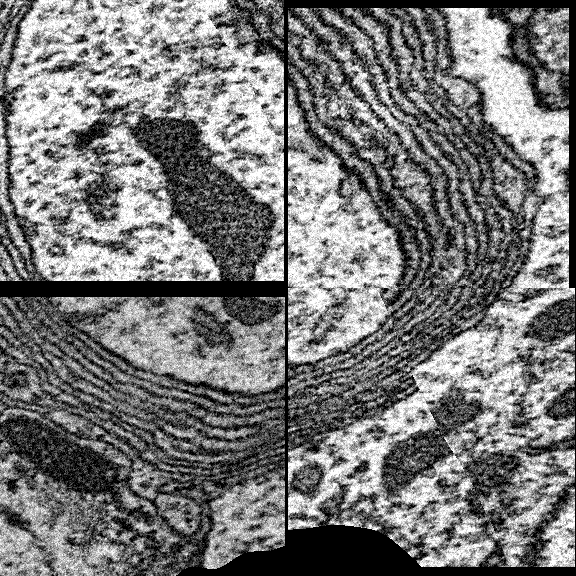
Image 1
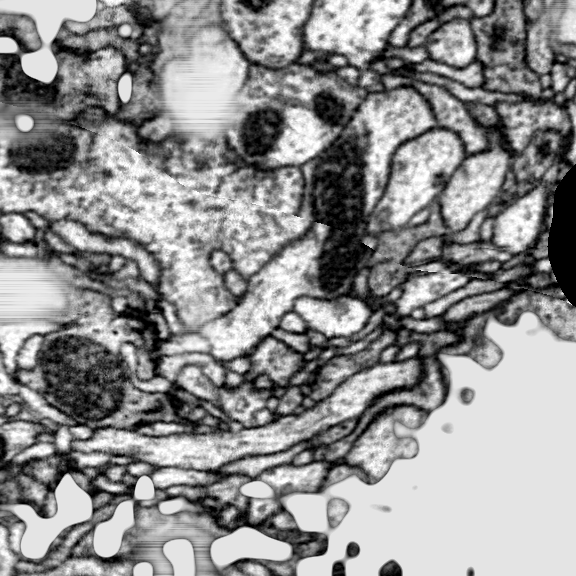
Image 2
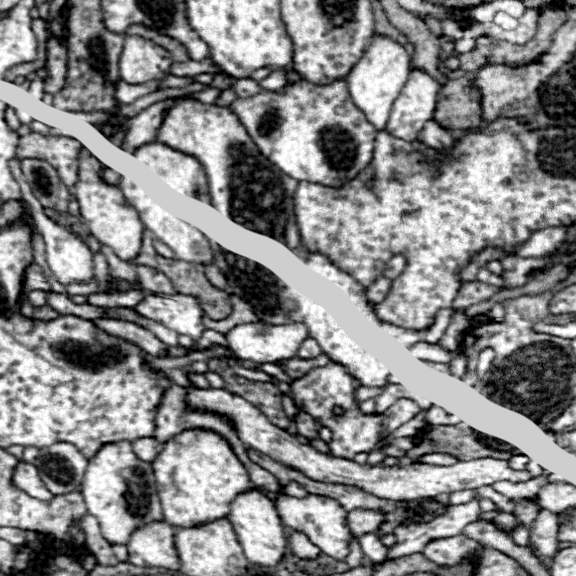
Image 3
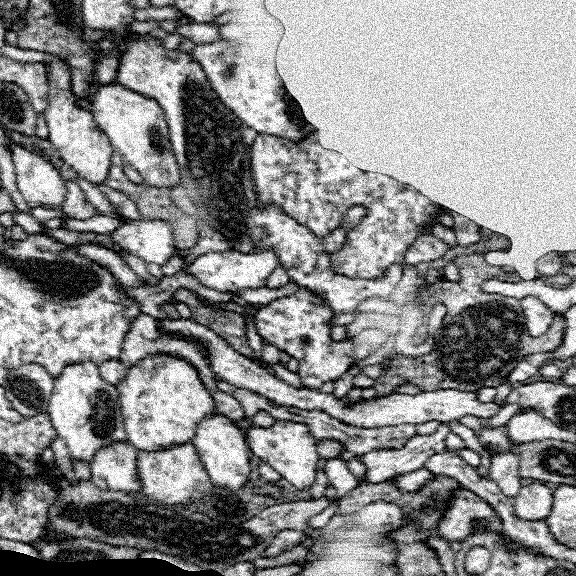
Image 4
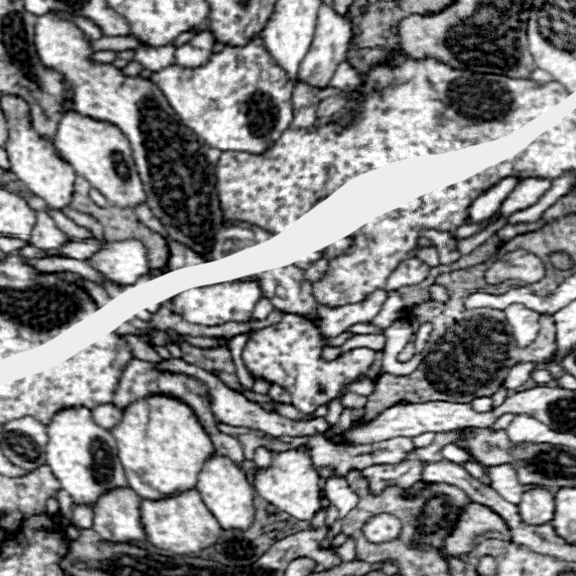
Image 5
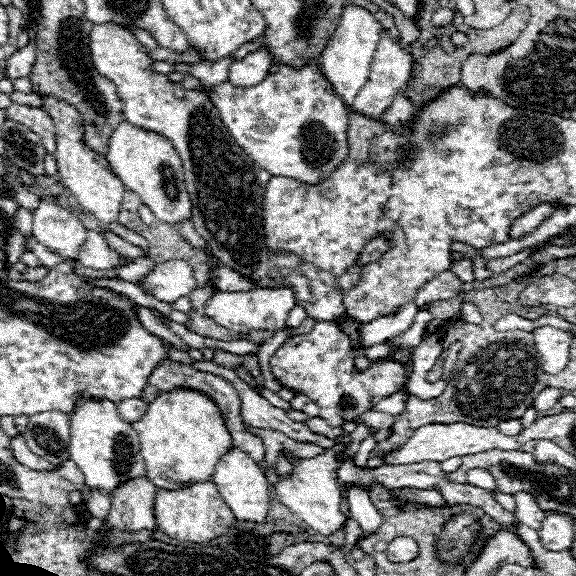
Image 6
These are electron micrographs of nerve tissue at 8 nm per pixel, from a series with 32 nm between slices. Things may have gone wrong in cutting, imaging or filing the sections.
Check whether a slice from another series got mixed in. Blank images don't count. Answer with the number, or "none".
1

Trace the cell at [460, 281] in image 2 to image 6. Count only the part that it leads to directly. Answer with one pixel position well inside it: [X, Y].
[168, 281]

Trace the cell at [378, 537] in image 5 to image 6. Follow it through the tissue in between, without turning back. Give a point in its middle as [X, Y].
[404, 549]

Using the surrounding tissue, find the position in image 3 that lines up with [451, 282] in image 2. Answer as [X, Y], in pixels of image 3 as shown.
[148, 309]

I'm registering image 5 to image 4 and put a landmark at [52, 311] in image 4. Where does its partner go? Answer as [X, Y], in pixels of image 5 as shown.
[30, 341]

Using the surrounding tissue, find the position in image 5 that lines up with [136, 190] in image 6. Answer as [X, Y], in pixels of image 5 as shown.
[87, 173]

